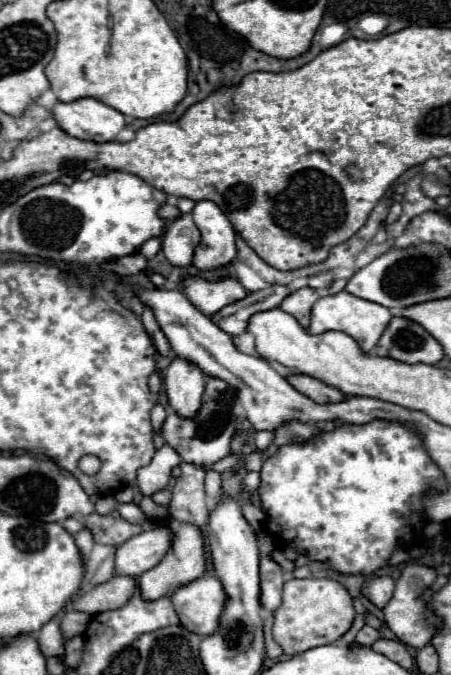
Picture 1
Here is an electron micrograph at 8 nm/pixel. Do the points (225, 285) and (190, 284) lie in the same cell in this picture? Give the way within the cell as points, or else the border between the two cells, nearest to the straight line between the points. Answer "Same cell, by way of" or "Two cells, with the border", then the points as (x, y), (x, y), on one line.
Same cell, by way of (207, 286)

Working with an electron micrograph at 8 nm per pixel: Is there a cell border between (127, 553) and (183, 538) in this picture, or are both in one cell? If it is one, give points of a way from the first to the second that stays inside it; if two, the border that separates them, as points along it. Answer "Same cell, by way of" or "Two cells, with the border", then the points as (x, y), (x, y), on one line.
Two cells, with the border (137, 577), (157, 566), (172, 547), (174, 535), (167, 521)

